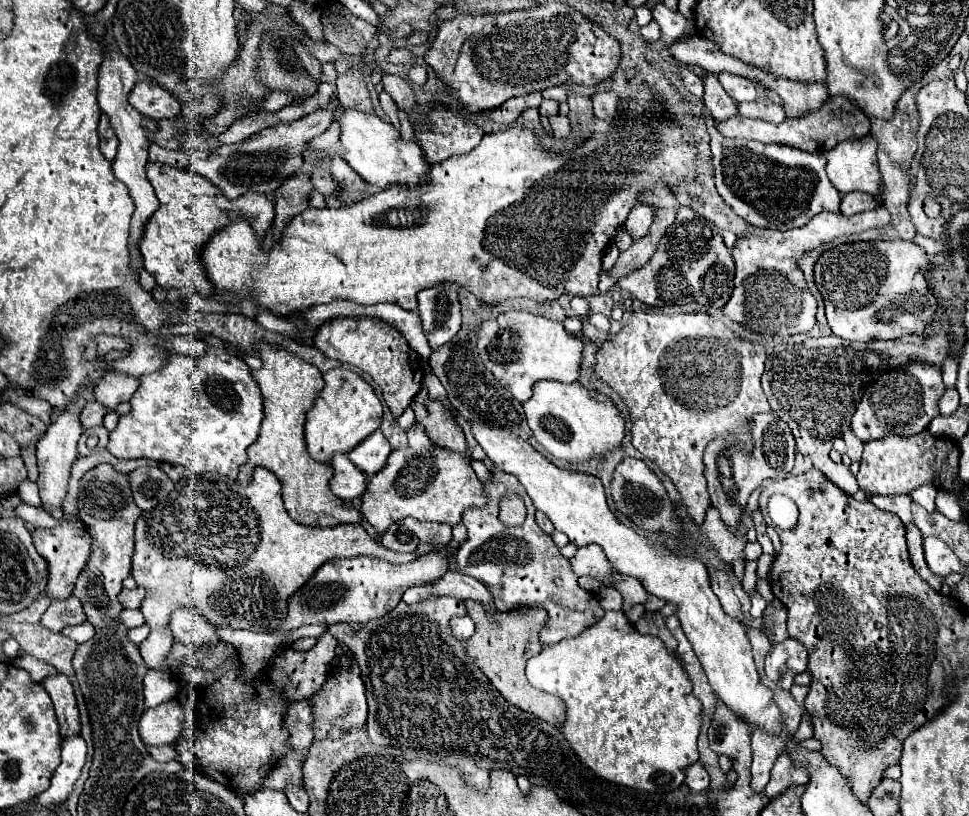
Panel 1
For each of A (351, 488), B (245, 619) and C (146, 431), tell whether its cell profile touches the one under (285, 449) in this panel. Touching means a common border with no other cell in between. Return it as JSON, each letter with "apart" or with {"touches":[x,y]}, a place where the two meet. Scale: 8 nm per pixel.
{"A":{"touches":[329,483]},"B":{"touches":[283,501]},"C":{"touches":[259,425]}}

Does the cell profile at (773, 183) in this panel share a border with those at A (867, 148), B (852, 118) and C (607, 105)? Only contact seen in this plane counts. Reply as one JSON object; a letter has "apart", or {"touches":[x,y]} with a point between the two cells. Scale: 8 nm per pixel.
{"A":{"touches":[829,178]},"B":{"touches":[769,142]},"C":"apart"}

